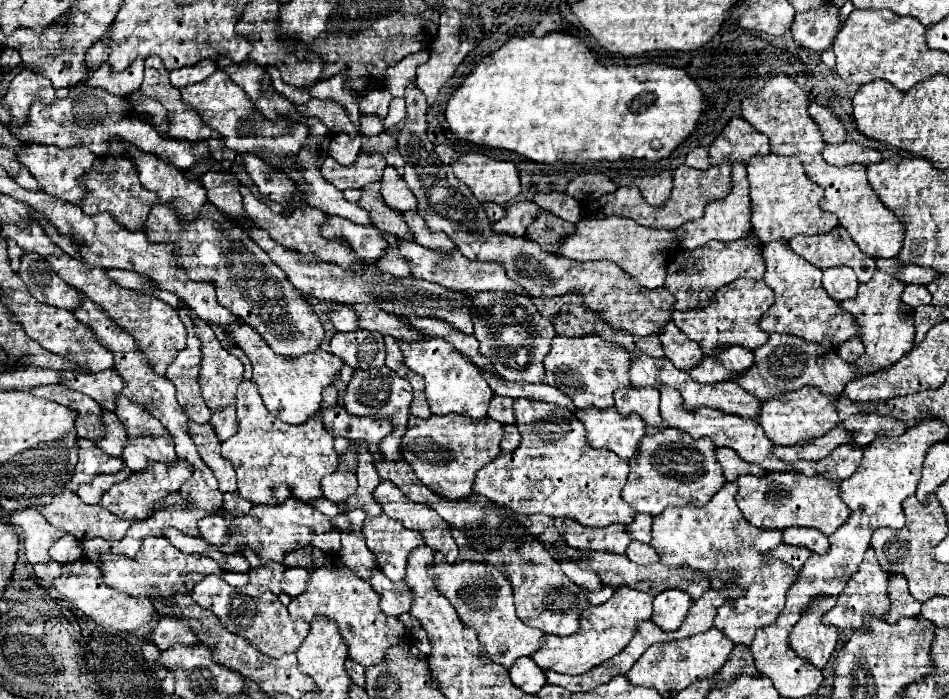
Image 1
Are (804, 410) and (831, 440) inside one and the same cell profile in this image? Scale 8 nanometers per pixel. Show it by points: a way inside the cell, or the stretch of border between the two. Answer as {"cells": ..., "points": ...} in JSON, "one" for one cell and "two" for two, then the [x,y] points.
{"cells":"two","points":[[774,445],[788,446],[800,444],[807,440],[814,440],[825,436],[827,432],[833,431],[833,428],[840,425]]}

